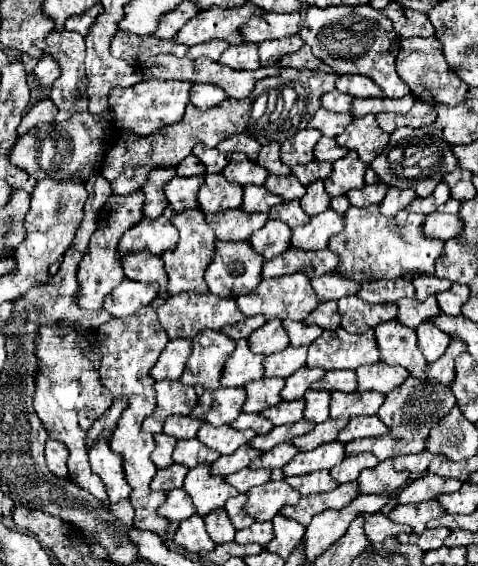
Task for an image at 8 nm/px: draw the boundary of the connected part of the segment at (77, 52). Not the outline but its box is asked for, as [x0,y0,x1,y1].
[42,30,88,116]

